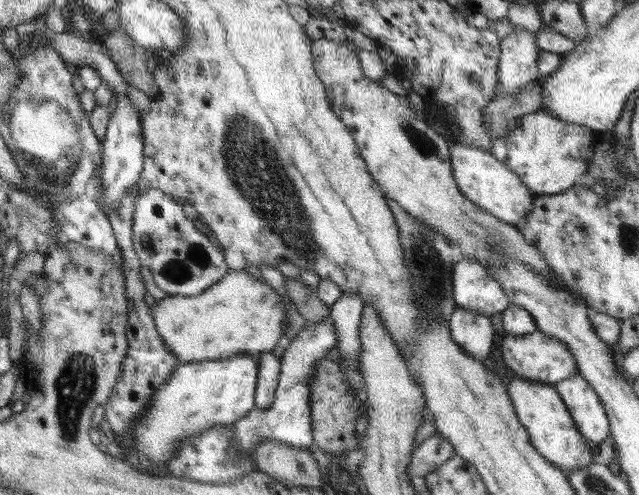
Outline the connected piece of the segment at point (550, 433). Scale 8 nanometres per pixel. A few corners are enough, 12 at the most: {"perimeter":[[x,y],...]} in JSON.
{"perimeter":[[553,384],[506,388],[536,452],[563,472],[594,462]]}

